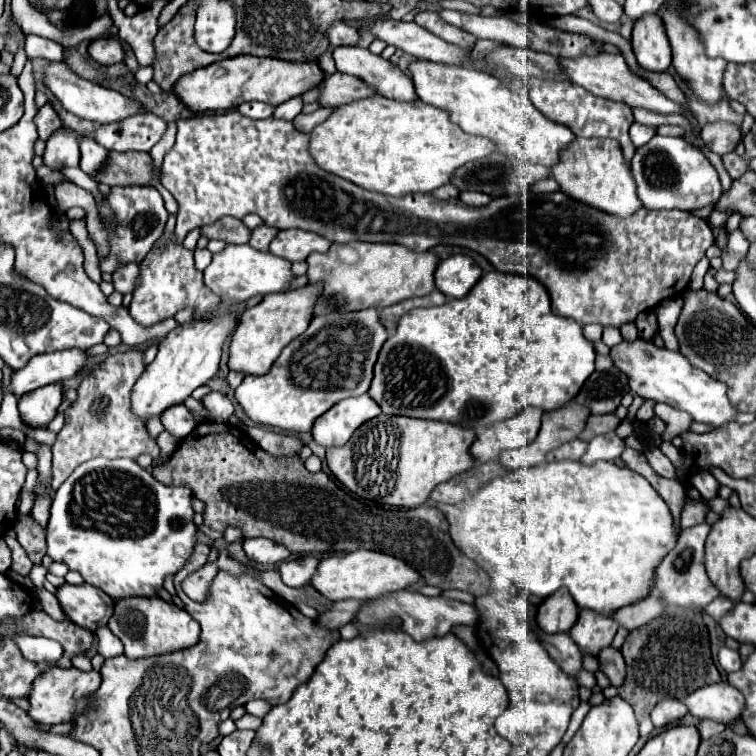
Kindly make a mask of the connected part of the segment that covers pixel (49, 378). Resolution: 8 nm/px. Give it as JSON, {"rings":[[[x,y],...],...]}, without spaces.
{"rings":[[[61,350],[33,356],[27,366],[13,372],[7,392],[23,396],[45,384],[63,382],[67,378],[73,378],[85,366],[85,362],[87,356],[83,350]]]}

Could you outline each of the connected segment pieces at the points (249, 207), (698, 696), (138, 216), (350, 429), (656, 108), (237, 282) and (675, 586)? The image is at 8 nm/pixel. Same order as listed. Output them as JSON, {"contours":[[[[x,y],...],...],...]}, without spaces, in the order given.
{"contours":[[[[237,110],[225,112],[225,114],[201,114],[201,116],[193,116],[193,118],[187,118],[187,120],[179,120],[177,130],[179,130],[177,142],[175,142],[173,150],[165,156],[165,162],[161,166],[161,184],[173,194],[173,198],[179,204],[177,226],[175,226],[175,234],[177,234],[179,242],[183,242],[183,238],[189,230],[207,226],[211,222],[217,222],[223,216],[243,218],[245,214],[257,214],[257,216],[263,218],[263,222],[267,226],[275,226],[279,230],[301,228],[301,230],[309,230],[309,232],[315,232],[315,234],[323,234],[331,242],[353,242],[353,240],[391,242],[391,244],[403,244],[413,252],[425,252],[425,250],[429,250],[437,244],[461,246],[461,248],[469,248],[469,250],[485,256],[493,264],[493,268],[499,270],[499,272],[523,274],[523,276],[537,278],[549,290],[553,314],[573,318],[581,324],[597,322],[601,326],[615,326],[615,328],[621,328],[621,324],[625,324],[625,322],[633,322],[637,318],[637,314],[655,308],[661,300],[665,300],[673,294],[681,296],[689,288],[689,278],[691,278],[691,272],[693,272],[695,264],[705,256],[707,248],[715,244],[715,234],[713,234],[711,226],[703,218],[695,218],[689,212],[683,212],[683,210],[645,210],[645,208],[641,208],[641,210],[637,210],[637,214],[631,214],[629,218],[613,218],[611,214],[601,214],[601,210],[593,210],[591,206],[585,206],[585,202],[577,202],[575,198],[569,198],[563,192],[501,196],[501,198],[493,198],[487,206],[481,206],[481,208],[465,206],[461,200],[437,200],[431,194],[405,194],[405,198],[385,198],[385,194],[373,194],[369,190],[361,190],[359,186],[353,186],[353,182],[345,182],[343,178],[337,178],[335,174],[329,174],[327,170],[321,170],[313,162],[313,156],[309,154],[309,134],[303,134],[303,132],[295,130],[293,122],[279,120],[279,118],[273,118],[273,116],[265,118],[265,120],[253,120],[253,118],[247,118],[247,116],[239,114]]],[[[727,682],[703,686],[689,694],[683,702],[699,720],[713,720],[725,724],[727,728],[741,718],[745,708],[743,694]]],[[[117,186],[117,188],[111,188],[107,202],[113,208],[117,220],[115,220],[115,232],[109,232],[111,252],[105,260],[99,262],[99,268],[101,268],[101,272],[111,274],[119,264],[125,264],[125,262],[137,262],[139,264],[145,258],[145,254],[151,250],[151,246],[161,238],[169,214],[165,210],[161,194],[151,186]]],[[[369,394],[357,396],[357,398],[345,398],[337,402],[337,406],[331,406],[317,422],[313,422],[313,440],[323,446],[343,446],[351,434],[367,420],[381,414],[381,408]]],[[[599,54],[595,58],[589,56],[581,56],[581,58],[561,58],[561,66],[563,70],[569,74],[569,80],[577,86],[583,86],[585,90],[589,90],[591,94],[597,94],[601,98],[609,98],[613,102],[625,102],[629,108],[643,108],[643,110],[651,110],[663,116],[669,114],[683,114],[683,106],[669,100],[663,92],[659,92],[657,88],[653,88],[645,78],[635,76],[629,66],[625,64],[623,56],[619,54]]],[[[227,244],[221,252],[217,252],[211,260],[211,264],[205,268],[205,284],[221,296],[223,308],[231,308],[239,302],[249,300],[255,294],[267,294],[267,292],[285,292],[289,288],[293,274],[291,274],[291,262],[285,258],[279,258],[271,252],[259,252],[251,248],[249,244]]],[[[697,524],[693,528],[685,528],[681,530],[681,536],[677,540],[677,546],[665,556],[665,560],[659,564],[655,580],[653,580],[653,588],[673,606],[687,606],[687,608],[695,608],[701,610],[705,608],[711,600],[715,600],[719,596],[717,588],[711,584],[705,566],[703,566],[703,546],[705,546],[705,538],[711,530],[711,524]]]]}

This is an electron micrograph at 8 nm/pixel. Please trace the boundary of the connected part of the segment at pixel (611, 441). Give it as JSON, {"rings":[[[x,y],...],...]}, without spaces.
{"rings":[[[615,432],[601,434],[601,436],[595,436],[589,442],[589,448],[583,454],[581,462],[583,464],[593,464],[597,460],[615,460],[615,458],[619,458],[623,454],[623,448],[625,448],[625,444]]]}

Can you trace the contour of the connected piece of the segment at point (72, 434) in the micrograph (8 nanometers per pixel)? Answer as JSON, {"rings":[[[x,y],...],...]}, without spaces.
{"rings":[[[127,350],[109,354],[105,362],[91,368],[91,372],[81,380],[77,400],[65,410],[65,426],[53,444],[53,488],[59,488],[79,464],[97,456],[137,458],[139,454],[151,454],[153,460],[159,458],[155,438],[149,436],[145,422],[131,412],[131,388],[143,370],[143,352]]]}

